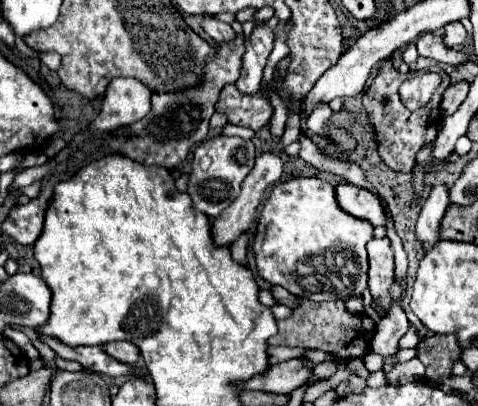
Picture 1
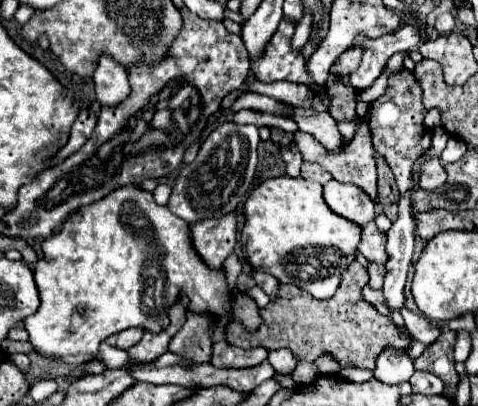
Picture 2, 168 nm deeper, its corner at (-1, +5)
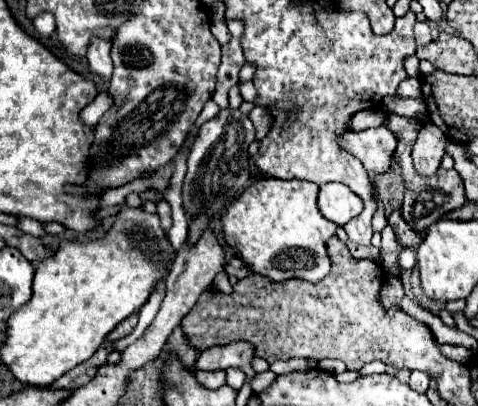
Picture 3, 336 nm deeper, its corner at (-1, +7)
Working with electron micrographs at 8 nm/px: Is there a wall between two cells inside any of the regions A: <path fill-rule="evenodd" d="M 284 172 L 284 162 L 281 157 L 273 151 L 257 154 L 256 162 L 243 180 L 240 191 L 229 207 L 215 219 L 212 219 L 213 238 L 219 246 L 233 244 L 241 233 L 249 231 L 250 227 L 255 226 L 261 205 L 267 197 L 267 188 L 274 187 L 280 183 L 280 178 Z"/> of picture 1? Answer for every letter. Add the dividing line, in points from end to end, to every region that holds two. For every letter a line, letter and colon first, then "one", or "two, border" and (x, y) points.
A: one

